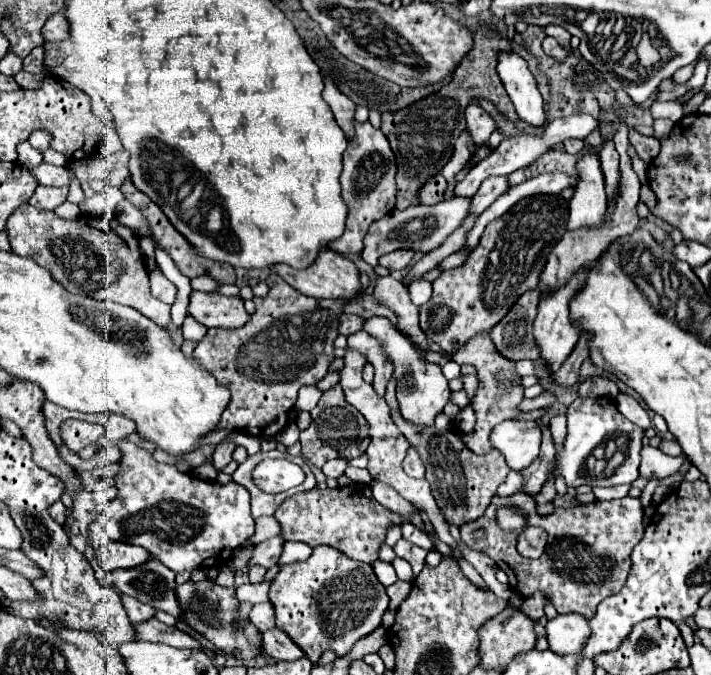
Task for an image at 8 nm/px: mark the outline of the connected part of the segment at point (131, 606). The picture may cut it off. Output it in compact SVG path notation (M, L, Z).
M119 594L119 596L121 596L123 608L125 608L125 612L127 612L127 616L129 616L131 622L139 624L139 622L143 622L143 620L147 620L147 618L153 616L153 608L151 608L151 606L139 602L139 600L133 598L133 596L125 596L125 594Z

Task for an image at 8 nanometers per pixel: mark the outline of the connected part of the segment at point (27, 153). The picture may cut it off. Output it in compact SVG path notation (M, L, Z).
M27 140L25 142L19 142L19 148L17 148L17 154L19 154L19 164L23 164L25 168L31 168L31 166L39 166L39 162L43 160L41 158L41 152L37 152Z

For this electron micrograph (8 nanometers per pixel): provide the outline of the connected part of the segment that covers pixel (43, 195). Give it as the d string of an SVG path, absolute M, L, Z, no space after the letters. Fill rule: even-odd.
M37 186L37 190L35 190L35 194L31 196L29 204L35 206L35 208L43 208L43 210L55 210L61 202L65 202L67 192L69 192L67 186L63 186L63 188Z

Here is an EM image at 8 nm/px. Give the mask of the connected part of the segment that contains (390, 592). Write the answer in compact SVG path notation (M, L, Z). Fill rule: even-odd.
M395 582L395 584L391 584L389 588L387 588L387 596L391 598L391 604L389 604L389 608L391 610L397 610L399 606L401 606L401 602L409 596L409 592L411 592L411 584L407 584L407 582Z

